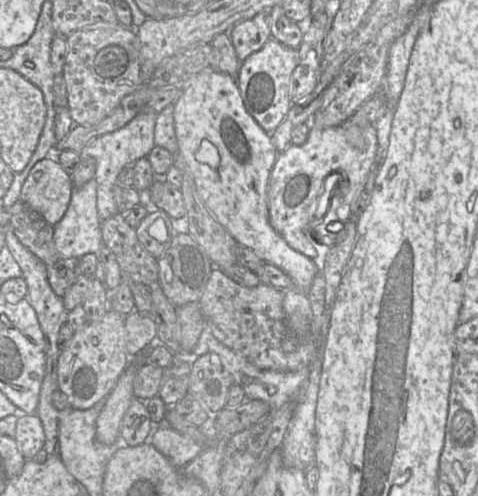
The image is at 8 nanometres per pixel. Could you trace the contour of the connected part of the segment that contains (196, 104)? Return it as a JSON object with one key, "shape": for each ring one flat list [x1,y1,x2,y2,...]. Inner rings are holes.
{"shape":[[213,68,197,74,180,90,174,103,174,125,179,153,192,174,198,196,206,208,239,246,252,249,265,263,280,268,291,278,294,285,292,288,308,294,318,272,316,262,292,249,269,222,269,178,278,151,272,143,270,133,265,132,246,110,236,79]]}

